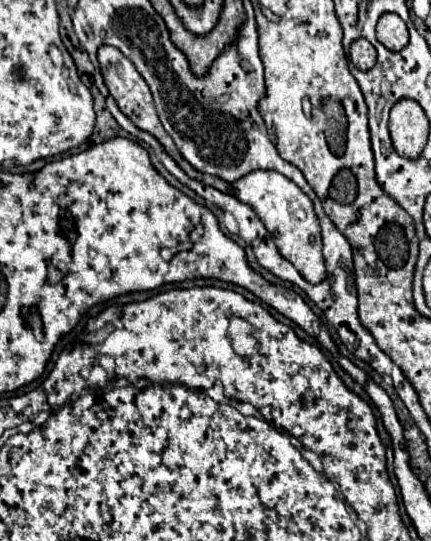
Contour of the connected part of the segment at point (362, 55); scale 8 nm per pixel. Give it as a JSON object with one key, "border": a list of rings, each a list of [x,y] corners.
{"border":[[[356,39],[350,47],[350,59],[352,63],[362,69],[362,71],[368,71],[372,69],[372,65],[376,63],[376,49],[372,47],[370,41],[366,39]]]}

